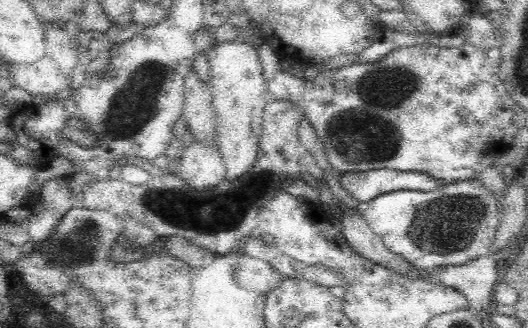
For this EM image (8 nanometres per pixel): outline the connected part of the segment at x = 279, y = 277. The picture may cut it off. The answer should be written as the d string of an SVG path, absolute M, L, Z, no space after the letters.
M246 254L239 257L237 280L242 287L267 294L287 279L288 277L276 271L271 263L248 257Z

